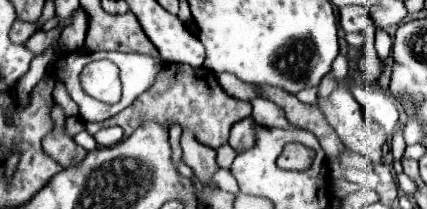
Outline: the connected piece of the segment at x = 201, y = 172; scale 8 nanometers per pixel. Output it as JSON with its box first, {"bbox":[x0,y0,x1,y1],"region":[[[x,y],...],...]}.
{"bbox":[182,130,218,188],"region":[[[188,130],[182,132],[182,152],[184,152],[184,162],[194,170],[194,176],[210,186],[210,188],[218,188],[212,180],[214,172],[218,170],[216,164],[216,150],[200,144]]]}

